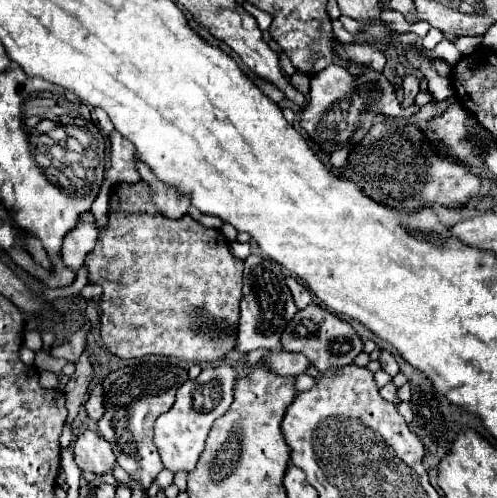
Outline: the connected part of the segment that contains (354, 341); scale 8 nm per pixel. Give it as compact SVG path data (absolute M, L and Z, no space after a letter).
M309 305L309 307L297 311L297 315L291 319L291 323L287 323L281 343L283 343L285 351L303 353L311 361L311 365L319 371L351 365L353 359L363 351L363 343L361 343L359 335L355 333L355 329L319 305Z

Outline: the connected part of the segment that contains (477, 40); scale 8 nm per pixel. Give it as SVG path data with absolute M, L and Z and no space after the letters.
M457 37L453 41L453 45L463 53L463 55L469 55L473 53L477 47L481 47L481 37Z

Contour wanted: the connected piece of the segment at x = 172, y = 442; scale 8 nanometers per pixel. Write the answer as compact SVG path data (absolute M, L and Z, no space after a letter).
M217 363L217 367L203 367L201 375L195 381L187 381L179 387L175 403L169 411L157 417L155 421L155 445L163 459L163 467L179 473L193 471L199 455L203 453L205 439L211 431L211 425L217 417L227 413L233 401L233 385L235 385L235 369L225 363Z

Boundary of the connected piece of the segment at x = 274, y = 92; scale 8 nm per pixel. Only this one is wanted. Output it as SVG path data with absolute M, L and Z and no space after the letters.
M255 79L253 82L263 91L264 95L267 95L273 102L279 103L282 99L282 92L279 91L273 84L263 80Z

